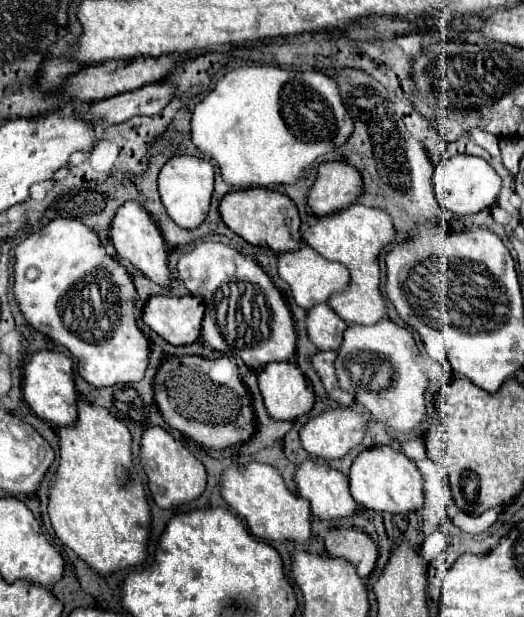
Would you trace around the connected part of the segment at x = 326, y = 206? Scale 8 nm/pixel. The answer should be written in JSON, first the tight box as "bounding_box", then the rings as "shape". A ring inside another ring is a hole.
{"bounding_box":[307,162,361,216],"shape":[[[323,162],[317,168],[307,204],[315,216],[333,214],[351,206],[361,194],[359,172],[347,162]]]}

